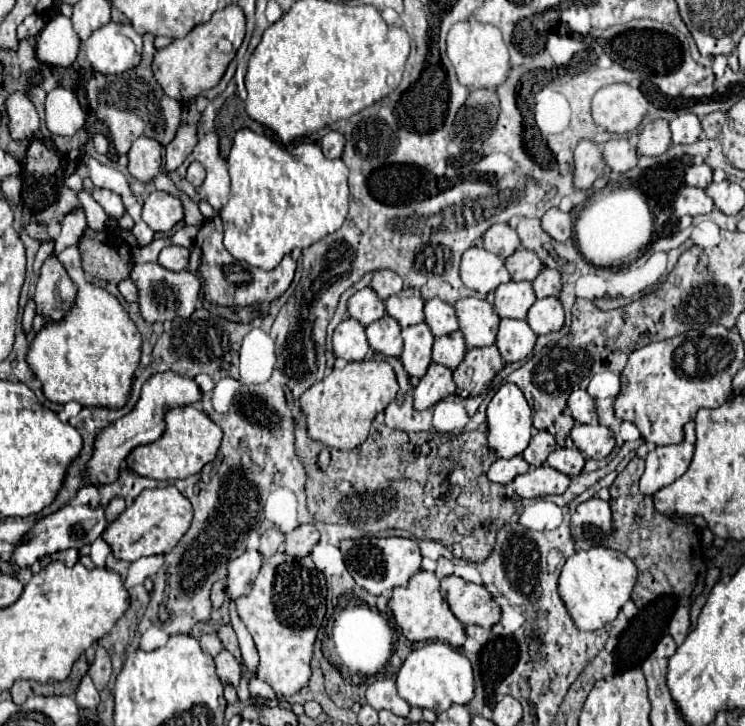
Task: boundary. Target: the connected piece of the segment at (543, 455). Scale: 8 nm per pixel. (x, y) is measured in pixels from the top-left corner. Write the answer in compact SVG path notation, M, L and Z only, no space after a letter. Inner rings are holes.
M537 431L529 443L529 447L523 451L523 459L531 465L531 467L539 467L545 463L545 459L549 457L551 451L555 451L557 443L555 437L547 431Z

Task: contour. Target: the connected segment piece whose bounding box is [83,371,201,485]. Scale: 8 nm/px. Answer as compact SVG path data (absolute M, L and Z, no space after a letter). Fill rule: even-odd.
M163 371L163 373L155 373L151 375L143 389L141 389L141 399L137 401L135 409L131 413L127 413L125 417L121 417L119 421L111 423L109 427L101 429L95 435L95 443L93 443L93 455L85 465L83 471L83 481L85 485L109 485L115 483L119 479L119 471L121 471L121 463L125 461L125 457L139 445L147 445L157 441L163 433L165 433L165 415L181 405L191 405L201 401L201 389L195 383L195 379L185 377L181 373L175 371Z

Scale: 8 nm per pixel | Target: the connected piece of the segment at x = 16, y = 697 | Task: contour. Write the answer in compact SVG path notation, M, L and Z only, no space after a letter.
M15 681L15 685L11 687L11 699L15 705L23 705L23 701L27 699L27 695L31 693L31 683L29 681Z

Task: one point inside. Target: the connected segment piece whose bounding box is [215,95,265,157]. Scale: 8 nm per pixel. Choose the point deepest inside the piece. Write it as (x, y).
(232, 117)

